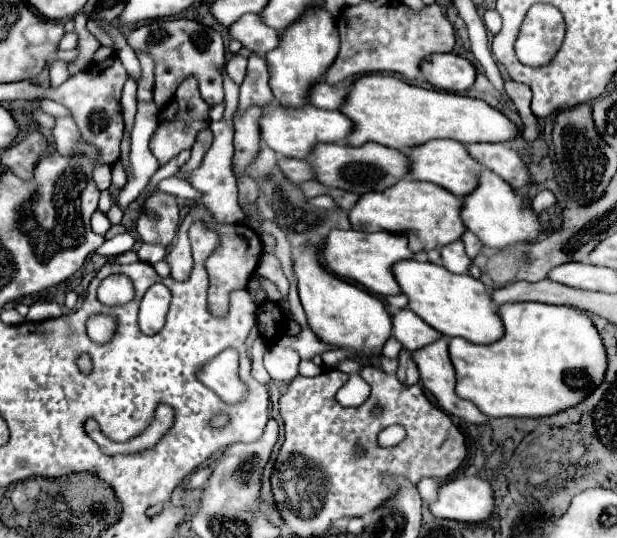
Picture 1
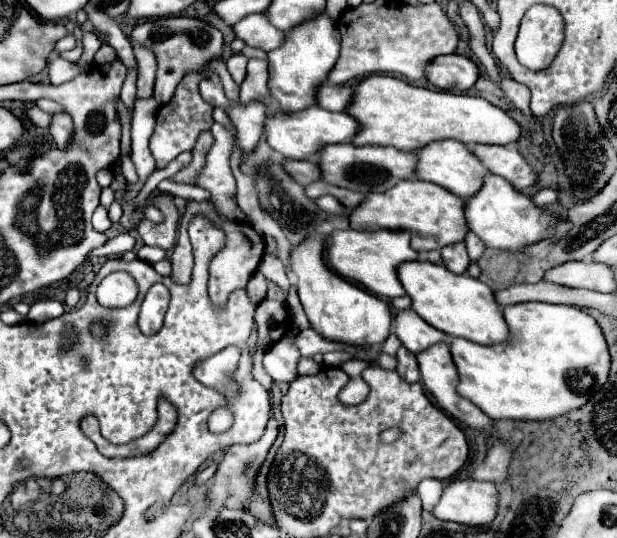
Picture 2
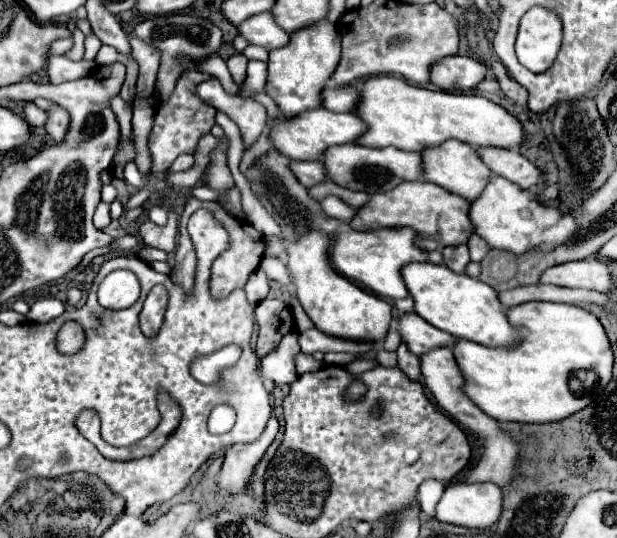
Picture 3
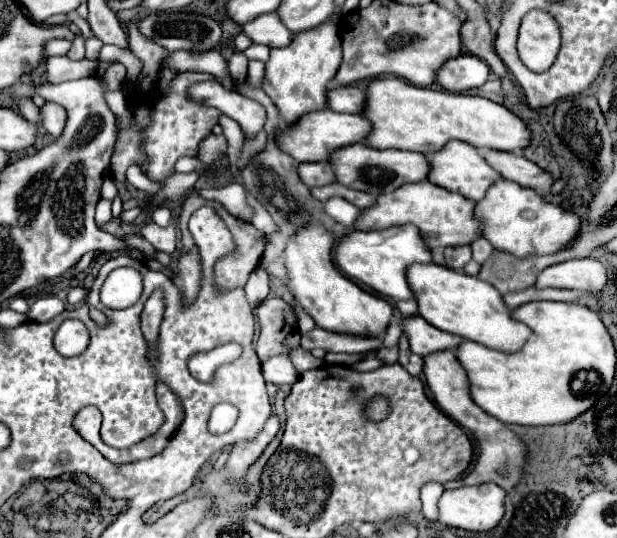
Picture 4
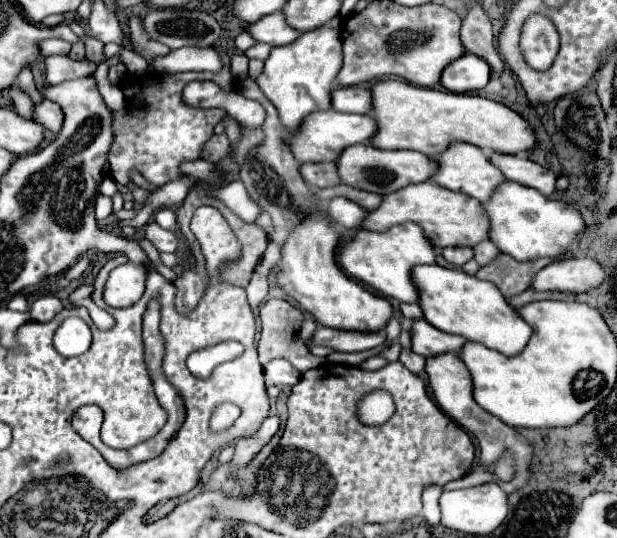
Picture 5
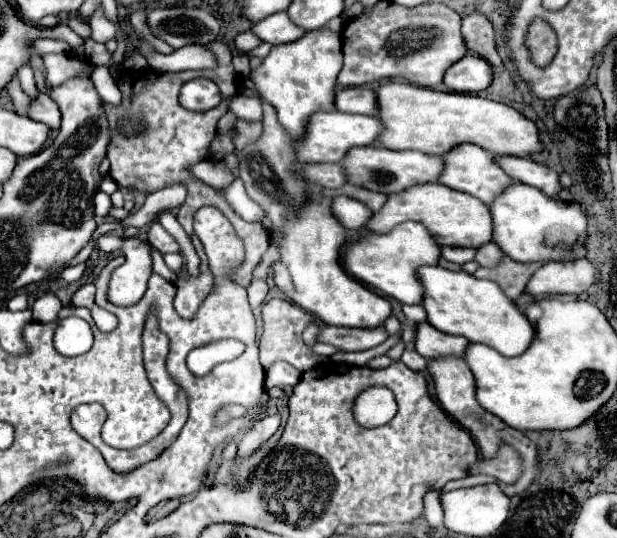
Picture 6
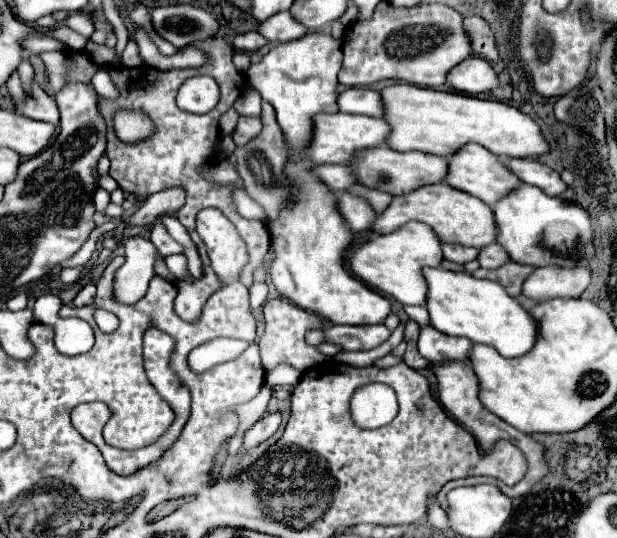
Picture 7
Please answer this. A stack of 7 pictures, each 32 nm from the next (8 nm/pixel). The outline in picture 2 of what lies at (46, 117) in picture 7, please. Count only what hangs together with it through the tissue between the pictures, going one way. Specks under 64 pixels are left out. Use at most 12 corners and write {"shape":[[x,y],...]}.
{"shape":[[68,114],[52,118],[50,134],[58,148],[68,148],[74,124]]}

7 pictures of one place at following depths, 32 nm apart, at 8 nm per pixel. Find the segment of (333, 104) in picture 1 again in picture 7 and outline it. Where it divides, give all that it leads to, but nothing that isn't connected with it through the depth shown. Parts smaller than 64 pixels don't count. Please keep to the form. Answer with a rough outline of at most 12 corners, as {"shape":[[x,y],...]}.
{"shape":[[348,88],[338,110],[380,118],[380,92]]}

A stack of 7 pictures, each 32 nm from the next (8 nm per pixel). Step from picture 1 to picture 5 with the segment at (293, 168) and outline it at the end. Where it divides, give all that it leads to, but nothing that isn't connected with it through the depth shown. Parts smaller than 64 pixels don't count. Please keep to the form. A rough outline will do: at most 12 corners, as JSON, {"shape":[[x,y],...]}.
{"shape":[[334,162],[302,164],[302,180],[310,188],[340,184]]}

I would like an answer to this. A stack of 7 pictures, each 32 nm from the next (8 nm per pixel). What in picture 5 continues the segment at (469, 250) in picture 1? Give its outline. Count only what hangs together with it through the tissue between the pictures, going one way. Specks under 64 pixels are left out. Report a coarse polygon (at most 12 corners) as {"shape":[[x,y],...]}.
{"shape":[[490,240],[474,246],[474,260],[486,266],[498,254]]}

